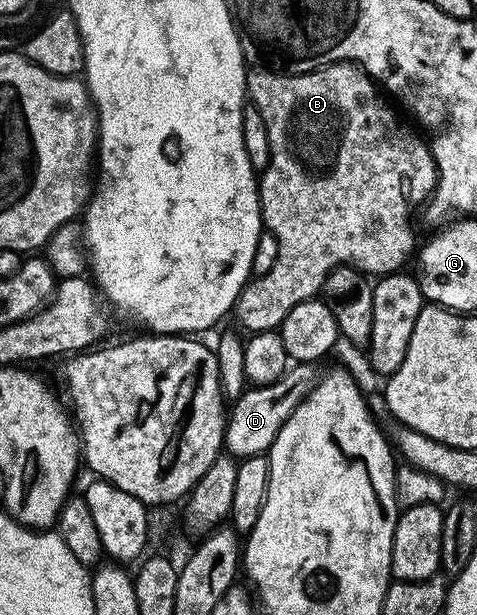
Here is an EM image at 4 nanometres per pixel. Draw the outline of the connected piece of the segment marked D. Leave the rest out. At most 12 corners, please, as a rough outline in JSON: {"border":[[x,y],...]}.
{"border":[[294,363],[243,389],[226,418],[235,459],[269,454],[320,373]]}

